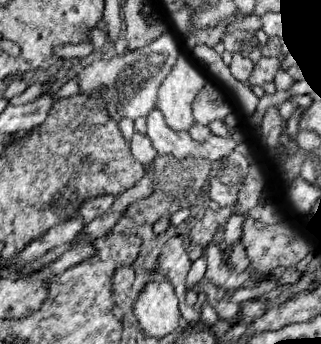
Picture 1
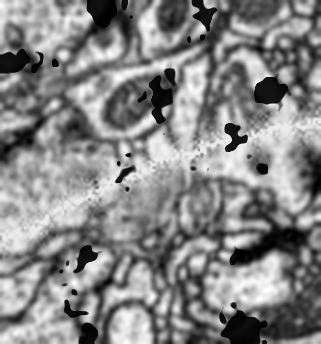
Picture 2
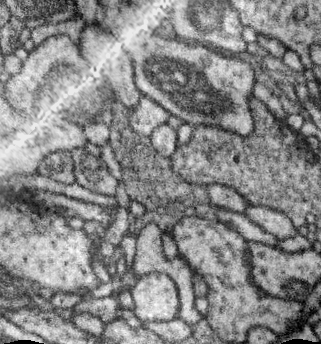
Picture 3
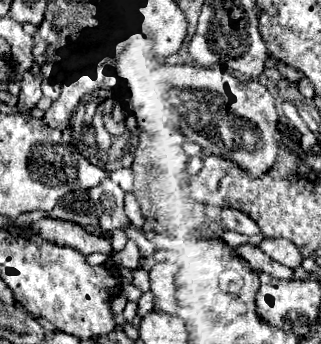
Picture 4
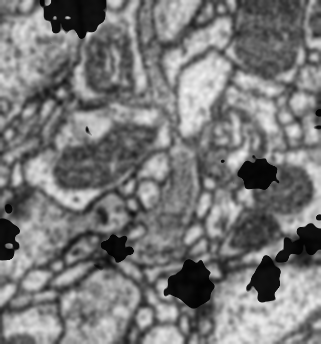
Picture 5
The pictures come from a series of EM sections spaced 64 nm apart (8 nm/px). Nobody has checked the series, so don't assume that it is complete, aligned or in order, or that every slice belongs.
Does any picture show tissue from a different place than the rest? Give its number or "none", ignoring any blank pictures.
none

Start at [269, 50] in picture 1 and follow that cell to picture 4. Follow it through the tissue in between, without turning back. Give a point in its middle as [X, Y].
[0, 47]

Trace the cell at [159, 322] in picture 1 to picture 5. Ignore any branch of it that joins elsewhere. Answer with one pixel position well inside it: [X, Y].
[161, 343]

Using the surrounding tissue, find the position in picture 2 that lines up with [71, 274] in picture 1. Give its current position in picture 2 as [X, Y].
[47, 282]

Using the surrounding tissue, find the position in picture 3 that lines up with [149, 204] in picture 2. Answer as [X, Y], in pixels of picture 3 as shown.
[142, 177]

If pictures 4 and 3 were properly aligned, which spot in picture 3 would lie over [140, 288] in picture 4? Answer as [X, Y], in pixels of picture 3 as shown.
[129, 247]

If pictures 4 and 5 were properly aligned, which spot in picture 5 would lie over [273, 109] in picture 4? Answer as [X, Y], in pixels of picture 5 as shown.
[58, 136]

